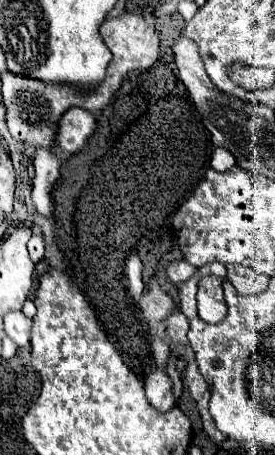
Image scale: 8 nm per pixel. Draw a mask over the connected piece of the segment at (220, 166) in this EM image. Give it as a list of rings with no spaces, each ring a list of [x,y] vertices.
[[[216,148],[216,150],[214,150],[214,154],[212,154],[212,168],[214,168],[216,172],[226,172],[226,170],[230,170],[234,164],[236,164],[236,160],[234,160],[234,156],[232,156],[226,148]]]

